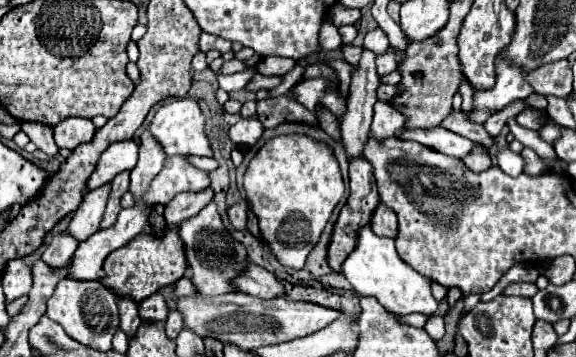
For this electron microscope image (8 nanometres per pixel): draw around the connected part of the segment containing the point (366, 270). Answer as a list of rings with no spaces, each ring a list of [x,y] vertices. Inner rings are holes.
[[[362,226],[356,236],[356,248],[348,254],[348,258],[342,264],[342,274],[352,284],[352,288],[360,296],[374,296],[378,302],[392,314],[412,314],[422,312],[426,316],[432,316],[438,308],[436,298],[430,292],[430,280],[418,274],[414,268],[402,262],[394,248],[392,238],[376,236],[370,226]]]

